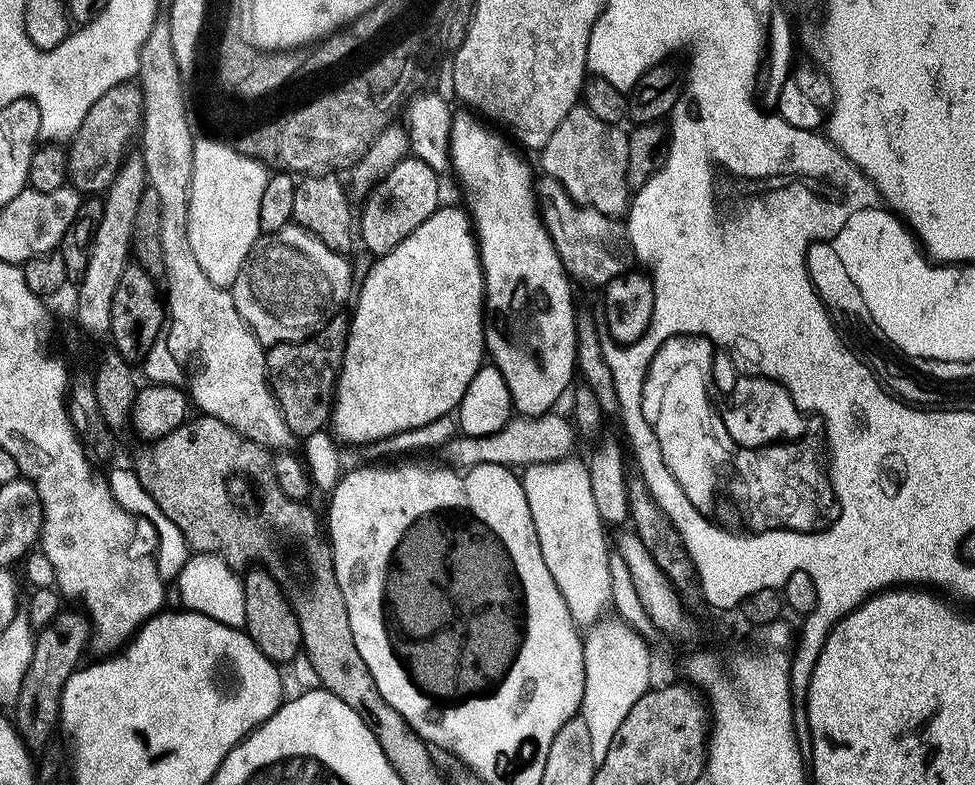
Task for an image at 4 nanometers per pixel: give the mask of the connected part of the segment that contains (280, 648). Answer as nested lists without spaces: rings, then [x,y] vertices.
[[[252,566],[243,573],[246,594],[246,622],[243,631],[277,666],[291,665],[293,658],[302,652],[302,630],[298,626],[296,611],[290,606],[280,583],[262,566]]]

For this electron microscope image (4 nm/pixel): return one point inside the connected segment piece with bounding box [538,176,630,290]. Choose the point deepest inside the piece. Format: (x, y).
(594, 248)

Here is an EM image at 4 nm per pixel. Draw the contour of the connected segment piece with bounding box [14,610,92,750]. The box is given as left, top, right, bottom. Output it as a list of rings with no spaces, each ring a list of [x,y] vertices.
[[[61,610],[49,625],[35,633],[32,642],[30,666],[26,670],[26,678],[22,678],[22,690],[18,690],[14,705],[16,733],[32,750],[44,750],[53,743],[52,734],[58,730],[60,699],[66,678],[81,667],[84,647],[87,649],[90,644],[92,625],[83,611],[75,611]]]

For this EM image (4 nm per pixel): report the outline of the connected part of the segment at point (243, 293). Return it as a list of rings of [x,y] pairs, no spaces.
[[[295,224],[283,227],[282,230],[263,233],[250,250],[230,289],[234,306],[238,306],[238,314],[242,314],[252,333],[265,346],[305,340],[317,332],[331,316],[337,315],[347,300],[349,303],[354,292],[354,280],[352,284],[352,268],[348,265],[348,259],[347,255],[330,250],[330,246],[318,242],[318,238]]]

